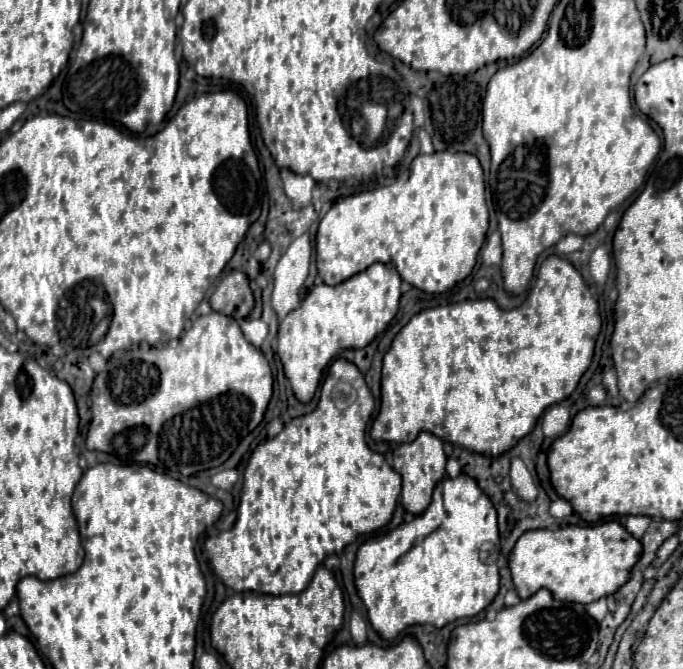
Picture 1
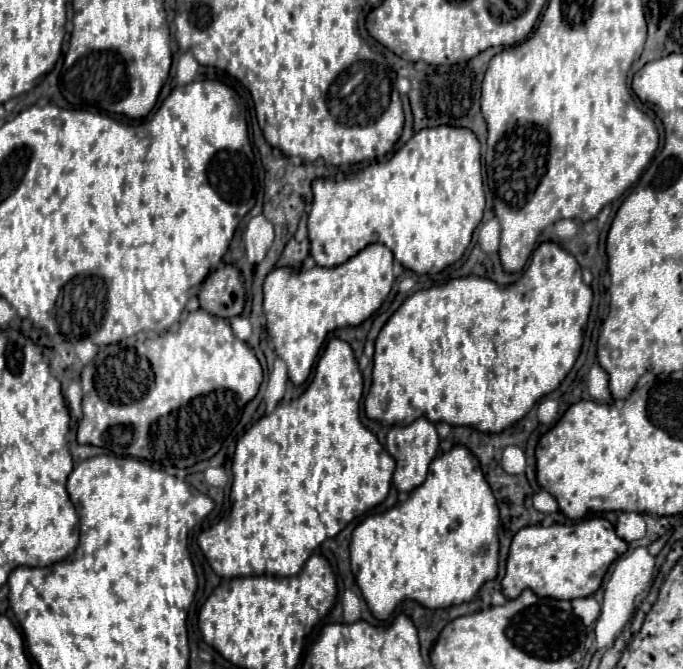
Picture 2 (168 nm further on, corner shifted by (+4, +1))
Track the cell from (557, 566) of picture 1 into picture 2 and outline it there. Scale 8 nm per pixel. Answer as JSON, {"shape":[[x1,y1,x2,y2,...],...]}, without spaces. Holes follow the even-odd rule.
{"shape":[[586,518,578,524,526,526,512,538,502,592,508,600,514,600,526,588,538,596,552,596,558,600,590,596,600,588,608,566,626,550,628,544,616,536,614,526,604,518]]}

